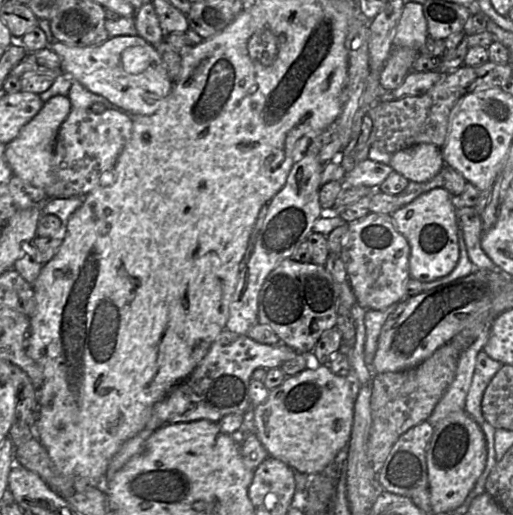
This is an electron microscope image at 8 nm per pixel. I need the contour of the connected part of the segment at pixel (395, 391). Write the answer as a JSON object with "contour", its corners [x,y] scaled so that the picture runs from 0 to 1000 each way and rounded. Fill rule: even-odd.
{"contour":[[[869,666],[862,670],[858,676],[854,676],[836,695],[815,707],[813,711],[791,717],[786,720],[776,720],[776,722],[747,722],[747,724],[729,724],[727,728],[727,740],[725,740],[725,769],[723,769],[723,806],[725,806],[725,827],[721,833],[721,843],[719,843],[719,852],[715,860],[715,883],[717,889],[723,897],[725,909],[733,917],[733,928],[735,920],[745,909],[749,895],[752,893],[764,866],[768,860],[776,854],[776,850],[795,837],[799,831],[811,827],[813,823],[832,817],[834,810],[842,804],[850,784],[856,781],[871,753],[877,750],[881,744],[885,732],[887,732],[887,722],[893,707],[897,687],[887,680],[887,676],[877,668]]]}

